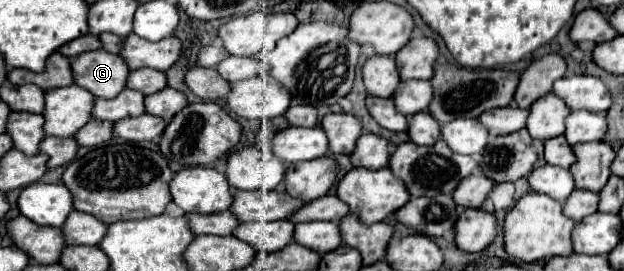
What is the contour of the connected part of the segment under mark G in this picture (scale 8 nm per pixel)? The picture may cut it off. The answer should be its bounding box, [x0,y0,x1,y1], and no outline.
[72,49,130,99]

